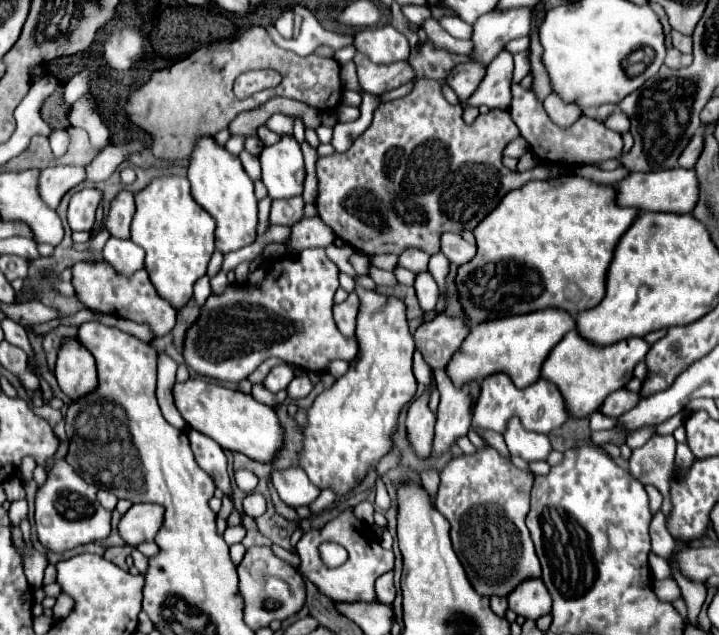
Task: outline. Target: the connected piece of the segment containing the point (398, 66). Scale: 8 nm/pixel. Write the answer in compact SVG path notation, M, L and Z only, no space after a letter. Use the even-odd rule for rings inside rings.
M356 51L353 61L357 68L359 86L365 94L383 94L415 78L415 70L407 60L391 64L373 64L365 54Z

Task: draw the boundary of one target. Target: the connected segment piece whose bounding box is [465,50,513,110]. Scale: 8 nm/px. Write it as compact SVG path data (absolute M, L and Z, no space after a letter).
M503 50L489 64L487 76L483 78L477 92L465 104L469 104L469 106L483 106L485 104L491 110L509 110L511 76L513 76L513 54Z

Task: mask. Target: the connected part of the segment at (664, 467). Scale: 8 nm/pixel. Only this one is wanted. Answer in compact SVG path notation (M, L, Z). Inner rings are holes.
M653 436L645 446L633 450L629 460L631 476L641 484L653 484L663 494L661 512L669 518L669 486L673 476L673 458L675 458L675 438L673 436Z

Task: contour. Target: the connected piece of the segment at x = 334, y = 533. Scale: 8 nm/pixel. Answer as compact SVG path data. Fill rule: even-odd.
M351 510L341 512L335 520L327 522L321 530L311 530L311 532L303 534L301 540L297 542L297 552L301 558L299 572L309 582L313 582L317 586L317 590L321 594L325 594L331 602L361 602L361 600L373 602L375 600L375 580L379 578L379 574L393 570L393 552L387 552L379 544L377 532L369 524L359 522ZM323 542L341 544L349 552L347 562L339 568L325 566L319 556L319 546Z

